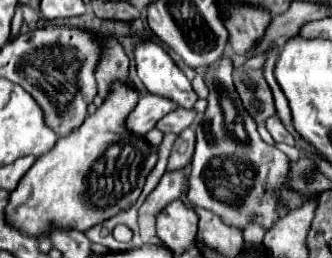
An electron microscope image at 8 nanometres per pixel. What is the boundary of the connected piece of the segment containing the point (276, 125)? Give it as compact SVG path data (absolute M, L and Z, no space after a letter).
M270 116L270 118L266 120L266 128L268 128L268 132L272 134L272 138L274 138L276 142L286 142L286 144L290 144L290 146L296 144L294 136L286 130L286 126L282 124L282 120L278 120L278 116Z

